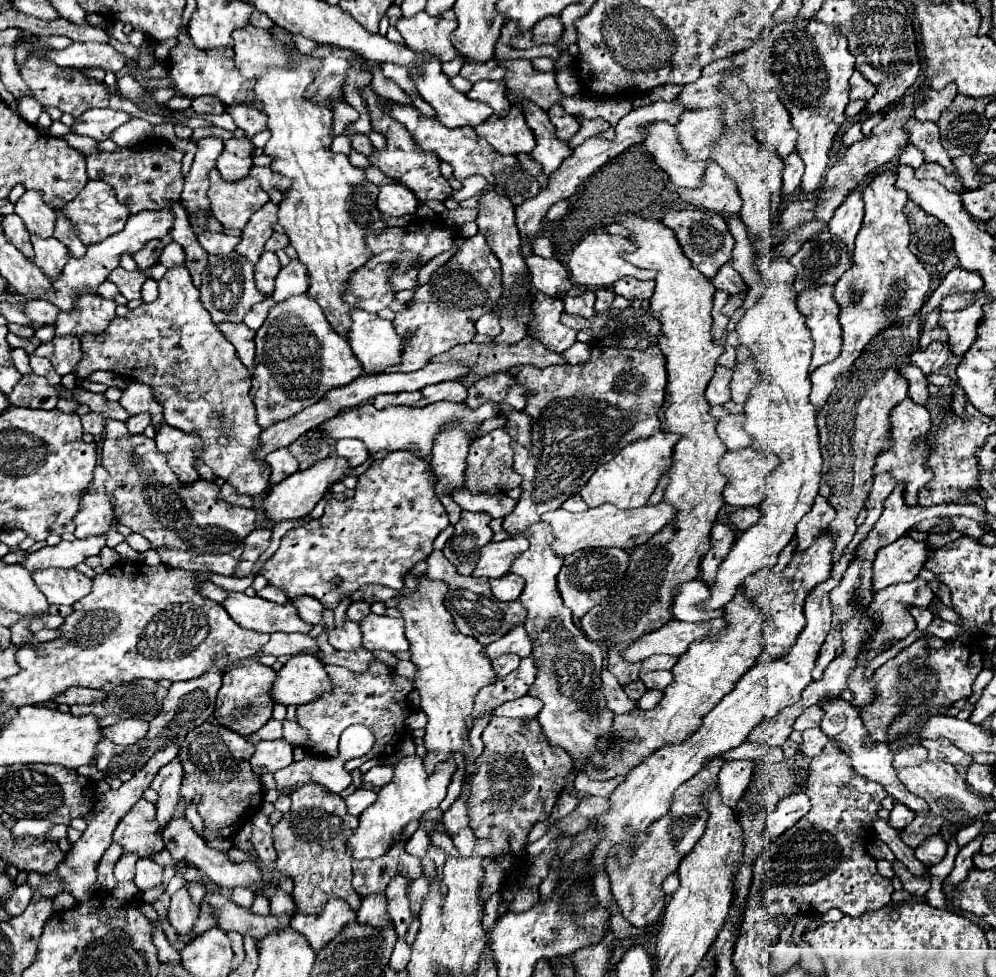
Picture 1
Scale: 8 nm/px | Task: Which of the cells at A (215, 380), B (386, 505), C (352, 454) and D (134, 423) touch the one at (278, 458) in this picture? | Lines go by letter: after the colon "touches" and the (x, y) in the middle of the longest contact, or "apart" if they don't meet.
A: touches (269, 471)
B: apart
C: apart
D: apart

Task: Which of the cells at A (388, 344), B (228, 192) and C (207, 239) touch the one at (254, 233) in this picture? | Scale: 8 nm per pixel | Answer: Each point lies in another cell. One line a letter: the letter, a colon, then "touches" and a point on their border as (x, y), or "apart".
A: apart
B: touches (255, 213)
C: touches (237, 243)

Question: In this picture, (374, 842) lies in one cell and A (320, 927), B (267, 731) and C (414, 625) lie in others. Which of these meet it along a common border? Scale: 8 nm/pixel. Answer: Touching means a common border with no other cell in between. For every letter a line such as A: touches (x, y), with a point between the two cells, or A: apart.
A: apart
B: apart
C: touches (443, 761)

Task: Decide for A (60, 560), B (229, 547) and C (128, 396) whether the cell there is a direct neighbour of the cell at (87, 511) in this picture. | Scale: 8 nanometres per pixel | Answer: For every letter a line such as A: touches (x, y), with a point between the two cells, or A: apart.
A: touches (91, 534)
B: touches (107, 488)
C: apart

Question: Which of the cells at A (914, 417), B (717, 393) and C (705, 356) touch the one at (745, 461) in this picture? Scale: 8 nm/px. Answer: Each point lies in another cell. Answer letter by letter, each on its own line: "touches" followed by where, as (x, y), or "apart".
A: apart
B: apart
C: touches (722, 475)

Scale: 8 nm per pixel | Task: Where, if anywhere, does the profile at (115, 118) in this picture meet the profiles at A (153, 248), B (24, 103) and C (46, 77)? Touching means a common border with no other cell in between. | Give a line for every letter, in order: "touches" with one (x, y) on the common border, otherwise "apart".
A: apart
B: apart
C: touches (91, 108)

